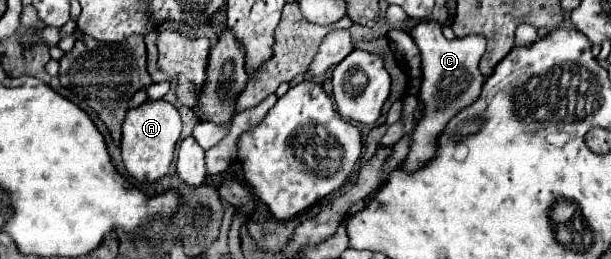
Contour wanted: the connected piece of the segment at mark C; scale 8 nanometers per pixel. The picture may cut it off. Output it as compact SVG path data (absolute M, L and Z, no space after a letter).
M419 23L415 29L411 29L411 37L417 43L421 51L421 91L419 99L423 103L423 113L421 119L417 121L415 131L411 133L411 149L409 155L403 161L403 171L411 173L417 171L419 167L425 167L431 159L437 155L437 139L443 133L445 125L465 107L475 103L481 95L481 87L485 77L479 71L479 59L485 53L487 41L483 35L473 35L473 39L463 37L463 39L445 39L441 33L439 23Z

